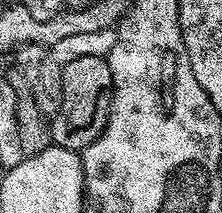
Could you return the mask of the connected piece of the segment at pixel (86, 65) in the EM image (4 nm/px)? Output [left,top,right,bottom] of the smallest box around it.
[49,57,113,154]

